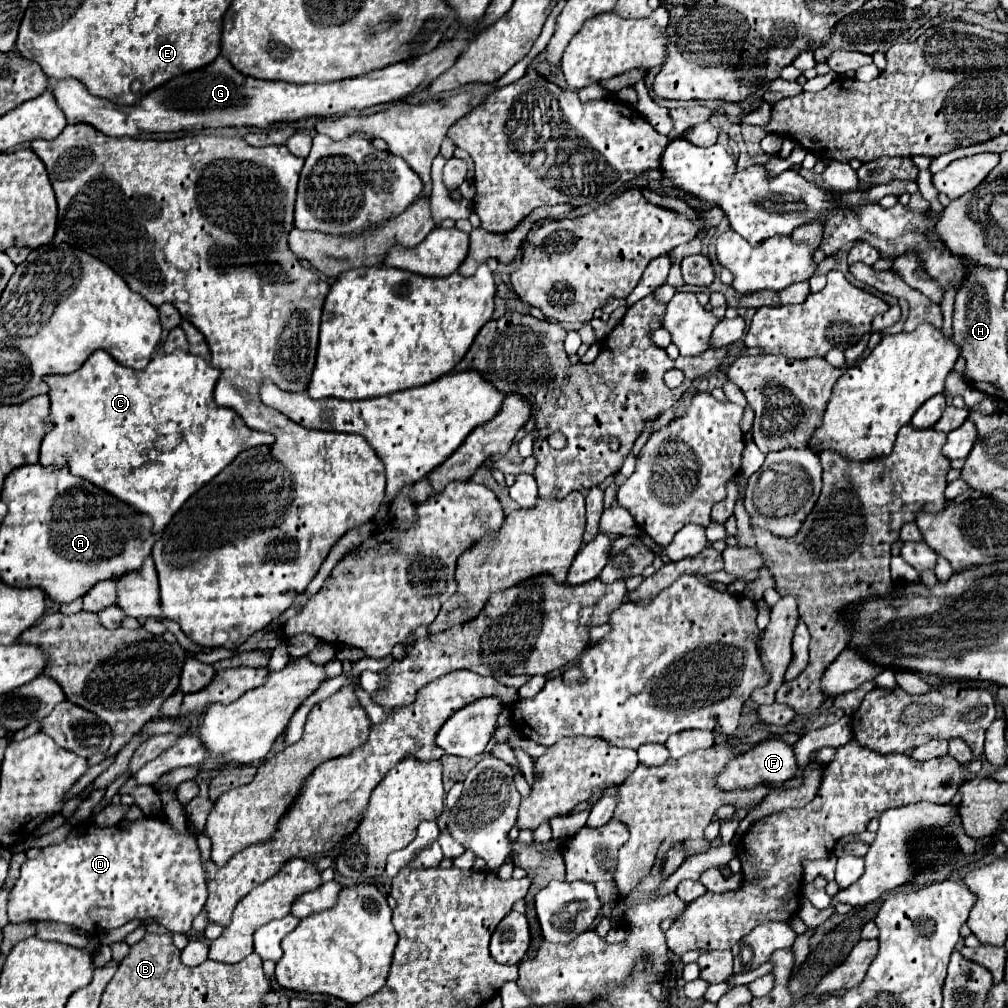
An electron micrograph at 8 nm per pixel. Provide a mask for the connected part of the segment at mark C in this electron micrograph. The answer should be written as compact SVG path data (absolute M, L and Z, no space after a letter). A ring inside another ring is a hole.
M97 350L93 352L87 362L71 372L71 374L65 374L65 376L59 376L59 374L51 374L51 376L45 376L43 380L49 384L49 400L51 400L51 422L55 424L55 428L51 432L45 434L43 442L41 442L41 458L39 458L39 464L41 466L69 466L71 474L79 476L79 478L85 478L93 484L97 484L99 488L107 490L109 494L113 494L115 498L131 504L133 508L141 510L143 514L149 514L153 518L153 532L161 532L169 520L175 516L175 512L185 504L185 500L195 494L203 484L207 484L209 480L213 480L225 466L229 466L235 456L247 448L253 448L253 446L261 446L261 444L273 444L273 436L267 434L267 432L257 432L257 430L251 430L243 420L241 416L231 410L231 408L221 408L215 404L213 400L213 388L215 388L215 382L219 378L219 370L213 368L211 364L207 364L201 356L193 356L189 352L183 352L183 350L175 350L171 354L165 354L165 352L157 352L151 362L147 364L147 368L143 372L135 372L131 368L125 368L121 366L119 362L115 362L105 350Z

